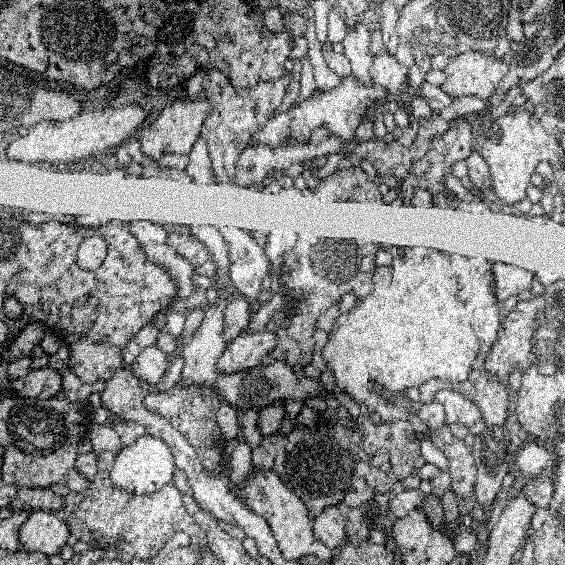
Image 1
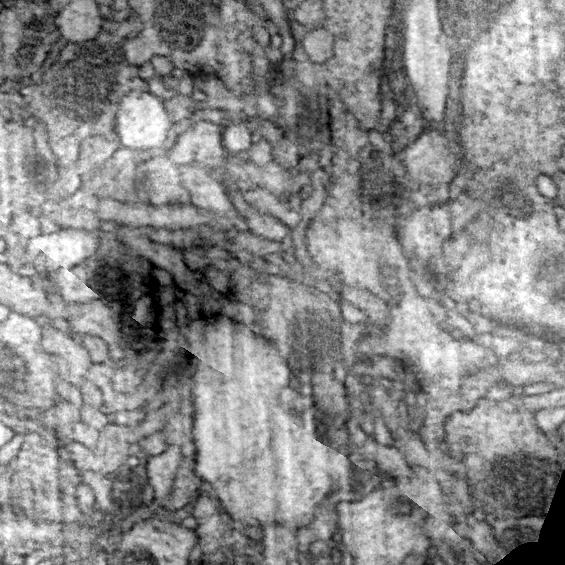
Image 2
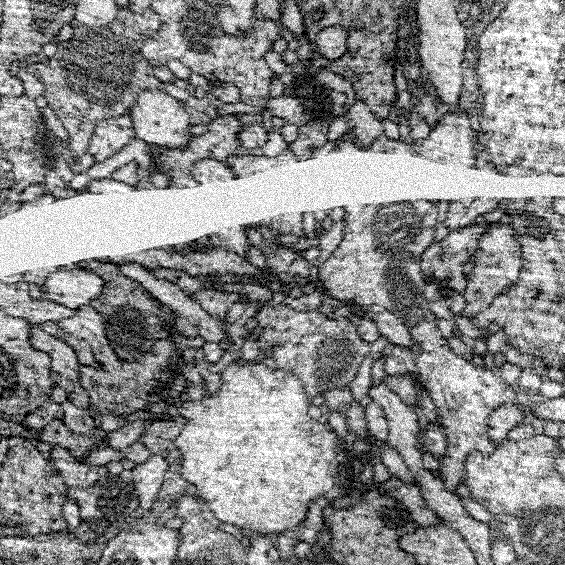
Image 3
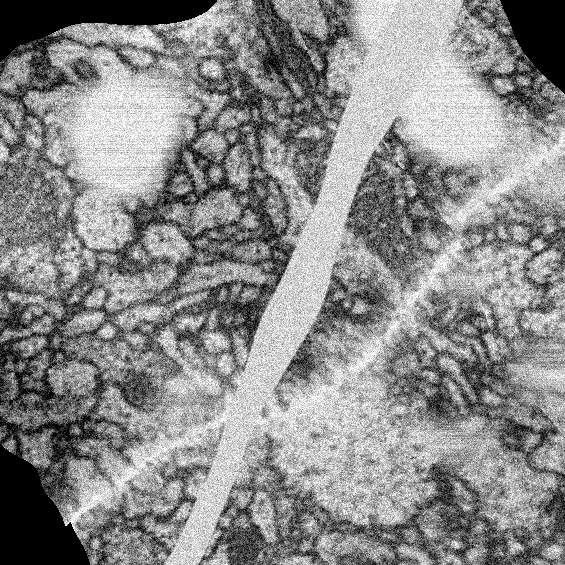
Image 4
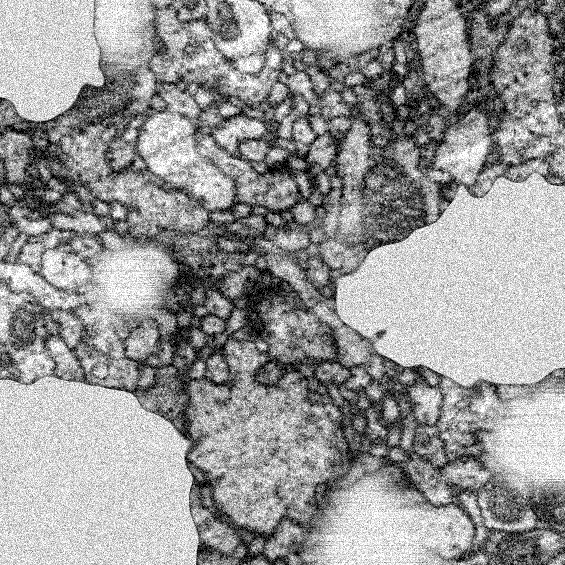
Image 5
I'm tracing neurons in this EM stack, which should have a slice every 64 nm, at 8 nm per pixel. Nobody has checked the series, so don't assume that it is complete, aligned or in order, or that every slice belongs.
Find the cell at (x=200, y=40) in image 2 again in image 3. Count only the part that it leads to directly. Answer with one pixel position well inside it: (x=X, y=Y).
(x=191, y=36)

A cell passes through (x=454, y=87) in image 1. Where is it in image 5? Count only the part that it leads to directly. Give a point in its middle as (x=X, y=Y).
(x=447, y=529)

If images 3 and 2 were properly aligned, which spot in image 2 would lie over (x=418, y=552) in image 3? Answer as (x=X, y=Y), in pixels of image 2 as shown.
(x=431, y=535)

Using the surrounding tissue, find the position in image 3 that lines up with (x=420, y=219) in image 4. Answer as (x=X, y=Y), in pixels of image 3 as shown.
(x=433, y=269)

